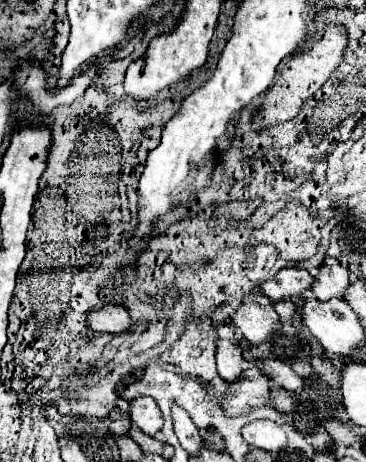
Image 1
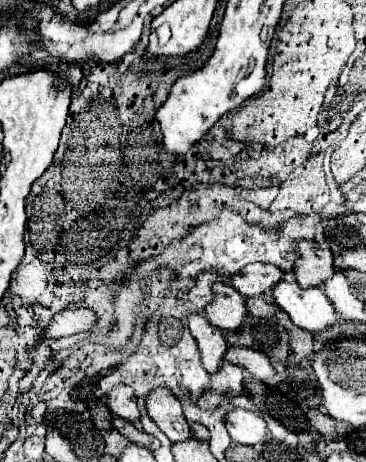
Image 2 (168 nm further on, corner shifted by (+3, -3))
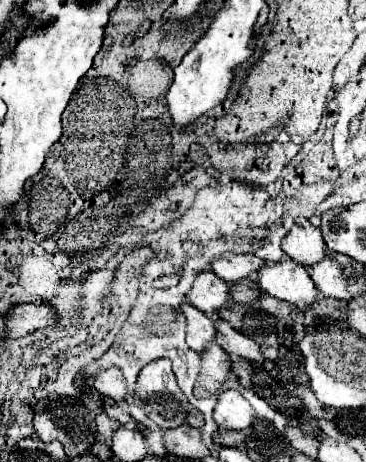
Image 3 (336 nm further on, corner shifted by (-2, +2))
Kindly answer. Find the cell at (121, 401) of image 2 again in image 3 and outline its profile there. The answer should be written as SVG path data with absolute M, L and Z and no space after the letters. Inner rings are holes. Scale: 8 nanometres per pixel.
M111 367L107 371L101 371L99 375L95 375L95 389L101 393L101 395L107 395L111 397L113 401L121 403L125 401L125 395L127 395L127 383L125 383L125 377L119 369Z

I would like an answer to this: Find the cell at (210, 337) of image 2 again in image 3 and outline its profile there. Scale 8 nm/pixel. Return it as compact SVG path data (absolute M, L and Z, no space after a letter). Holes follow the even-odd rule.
M191 303L183 305L183 313L187 317L187 345L197 351L203 353L205 345L211 343L215 339L215 319L205 315L203 311L195 309Z

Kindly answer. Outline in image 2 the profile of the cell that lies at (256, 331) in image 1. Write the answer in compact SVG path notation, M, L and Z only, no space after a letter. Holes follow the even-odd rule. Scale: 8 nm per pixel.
M216 282L212 290L214 290L214 302L210 302L210 306L206 306L204 310L208 322L218 326L220 330L238 330L246 316L244 306L246 298L238 294L238 290L222 282Z

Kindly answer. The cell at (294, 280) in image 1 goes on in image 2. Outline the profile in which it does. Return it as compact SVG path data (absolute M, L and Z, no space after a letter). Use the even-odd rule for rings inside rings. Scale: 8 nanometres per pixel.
M250 264L230 278L230 284L244 296L262 296L282 280L282 270L272 264Z

